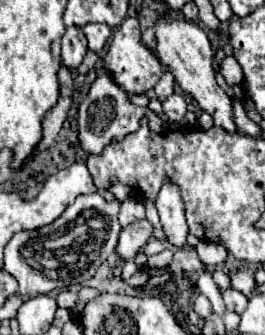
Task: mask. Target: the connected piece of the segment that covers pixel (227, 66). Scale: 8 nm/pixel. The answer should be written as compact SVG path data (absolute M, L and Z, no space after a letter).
M227 56L227 58L221 62L219 72L225 76L225 80L227 80L229 86L237 86L237 84L243 82L243 70L241 70L239 62L237 62L233 56Z

